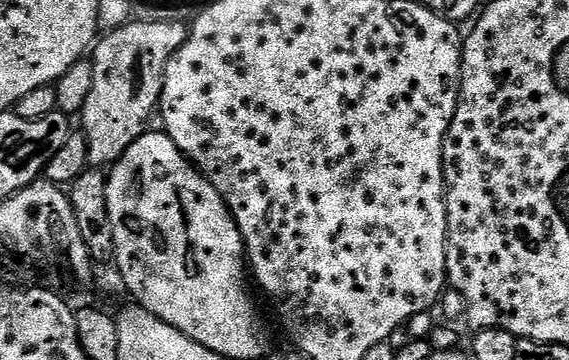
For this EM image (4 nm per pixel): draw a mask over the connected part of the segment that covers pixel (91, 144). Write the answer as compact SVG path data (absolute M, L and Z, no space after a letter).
M134 19L124 27L107 32L93 46L94 78L92 79L92 91L88 94L88 103L84 103L80 114L80 120L82 120L80 129L88 139L88 155L91 166L113 166L114 162L122 158L124 151L128 151L128 147L132 147L132 143L136 143L136 139L147 132L146 120L153 113L155 116L162 100L162 80L166 77L168 63L175 51L186 41L187 32L188 25L184 22L148 23Z

